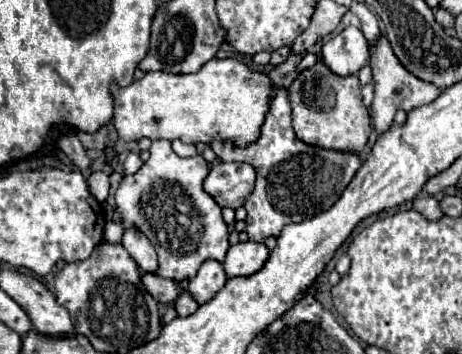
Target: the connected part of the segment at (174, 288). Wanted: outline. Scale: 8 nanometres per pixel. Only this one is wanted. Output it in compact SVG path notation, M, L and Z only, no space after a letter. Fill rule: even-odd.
M146 273L142 277L142 283L146 285L146 291L158 301L158 303L164 303L164 305L170 305L178 299L178 295L184 291L180 287L180 283L172 281L172 279L164 279L164 277L158 277L154 273Z

